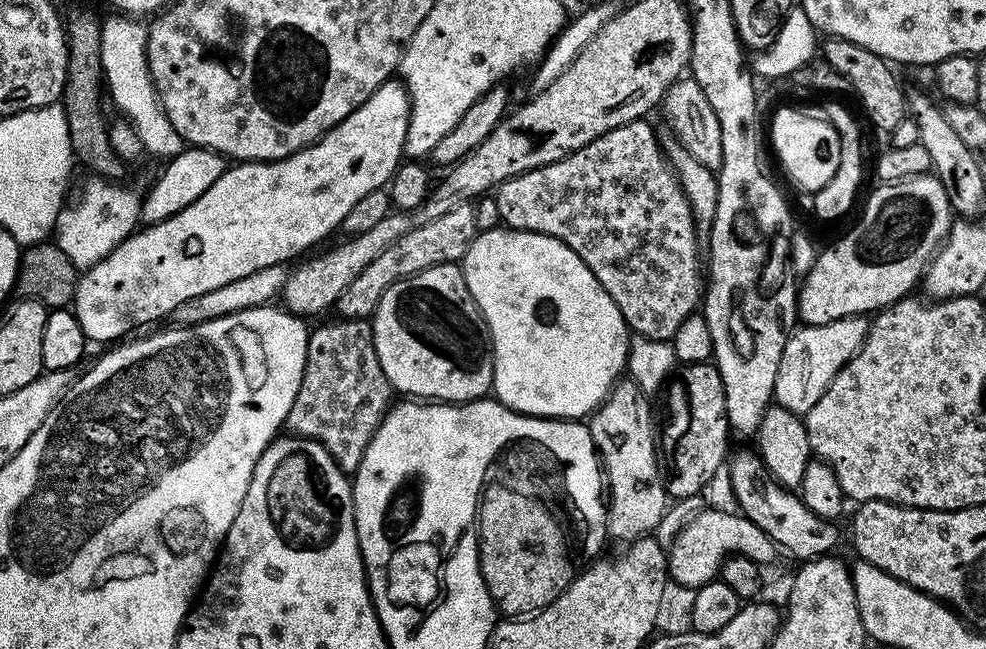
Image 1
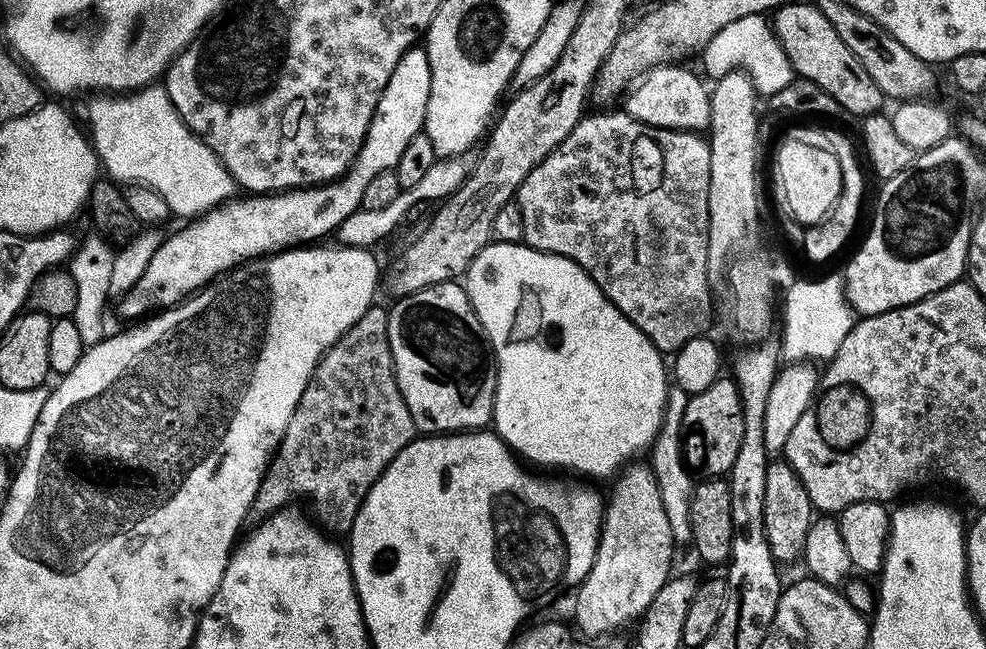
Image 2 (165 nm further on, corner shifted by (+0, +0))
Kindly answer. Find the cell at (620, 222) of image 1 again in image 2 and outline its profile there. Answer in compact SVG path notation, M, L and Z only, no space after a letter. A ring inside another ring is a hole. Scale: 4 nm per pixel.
M600 110L597 116L585 114L570 130L570 134L555 148L548 157L522 182L514 197L518 206L522 206L522 223L526 234L523 243L539 252L553 252L562 258L570 258L603 290L606 298L623 316L662 354L675 354L679 348L686 346L690 338L698 338L709 331L714 320L714 288L708 275L708 199L710 198L710 146L708 140L699 132L680 132L676 128L655 128L646 122L638 122L623 110Z

